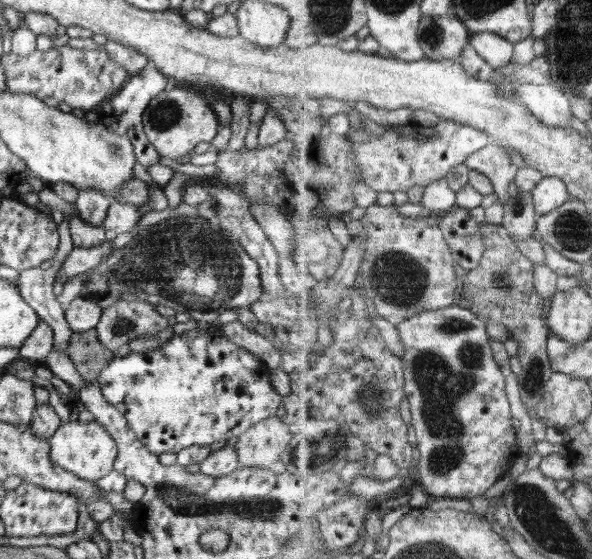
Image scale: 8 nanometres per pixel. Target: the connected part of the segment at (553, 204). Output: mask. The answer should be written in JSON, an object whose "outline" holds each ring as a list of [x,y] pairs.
{"outline":[[[545,177],[533,192],[535,205],[540,216],[563,207],[574,196],[566,181],[561,178]]]}

